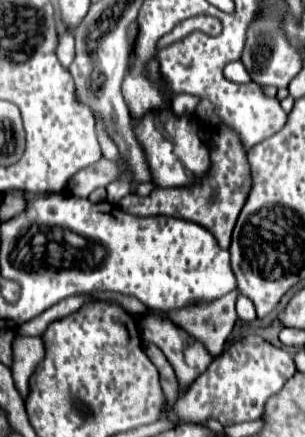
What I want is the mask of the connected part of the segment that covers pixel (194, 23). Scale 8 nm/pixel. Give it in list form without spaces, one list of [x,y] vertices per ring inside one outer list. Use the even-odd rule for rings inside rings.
[[[194,16],[194,18],[186,20],[186,22],[182,22],[178,28],[174,28],[170,34],[166,34],[166,36],[158,42],[158,48],[160,48],[160,46],[170,46],[170,44],[182,40],[184,36],[188,36],[188,34],[194,32],[194,30],[204,32],[204,34],[210,34],[210,36],[216,36],[216,34],[220,34],[222,26],[220,26],[220,20],[216,20],[216,18],[212,18],[212,16]]]

